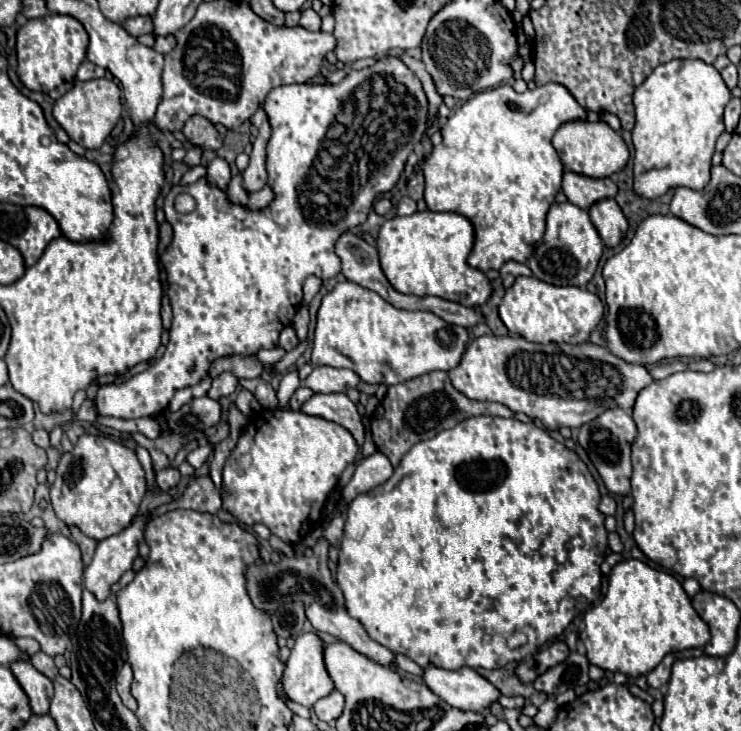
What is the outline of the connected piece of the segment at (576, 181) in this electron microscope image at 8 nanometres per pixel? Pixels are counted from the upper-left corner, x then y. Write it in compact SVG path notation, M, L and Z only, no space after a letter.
M573 172L563 174L563 192L571 204L589 210L593 204L605 198L617 196L617 184L611 178L593 180L587 176L579 176Z

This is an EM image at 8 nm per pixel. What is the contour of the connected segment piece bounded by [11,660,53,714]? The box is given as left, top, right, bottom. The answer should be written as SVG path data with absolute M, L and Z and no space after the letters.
M15 660L15 664L11 664L11 672L17 678L17 682L21 684L21 688L25 690L31 710L35 714L45 714L49 712L49 702L53 696L53 684L47 676L43 676L31 662L27 660Z

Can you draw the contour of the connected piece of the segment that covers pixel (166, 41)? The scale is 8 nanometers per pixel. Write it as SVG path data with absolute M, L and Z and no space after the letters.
M157 36L155 38L155 50L161 54L167 54L175 48L175 36Z

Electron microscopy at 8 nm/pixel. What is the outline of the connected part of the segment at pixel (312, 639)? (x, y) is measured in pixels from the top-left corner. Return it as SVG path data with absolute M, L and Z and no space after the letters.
M303 632L295 638L295 646L285 664L285 672L283 672L283 680L281 680L283 690L293 702L307 706L307 708L313 708L313 704L319 698L329 696L335 690L335 684L331 684L331 676L325 668L323 648L325 648L325 642L315 632Z

